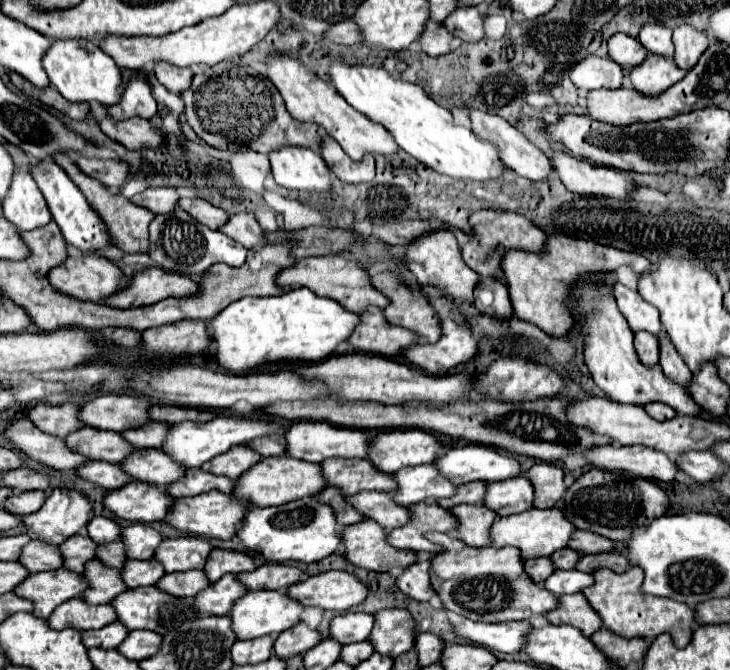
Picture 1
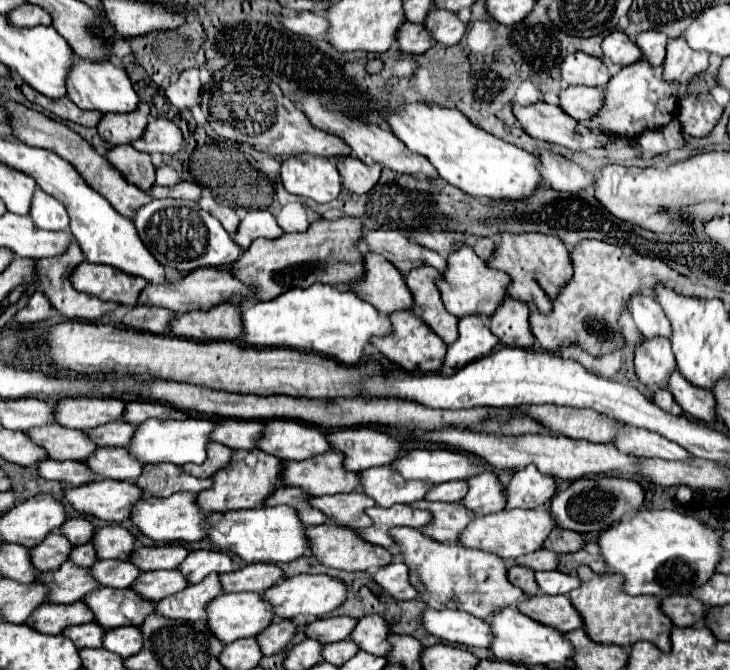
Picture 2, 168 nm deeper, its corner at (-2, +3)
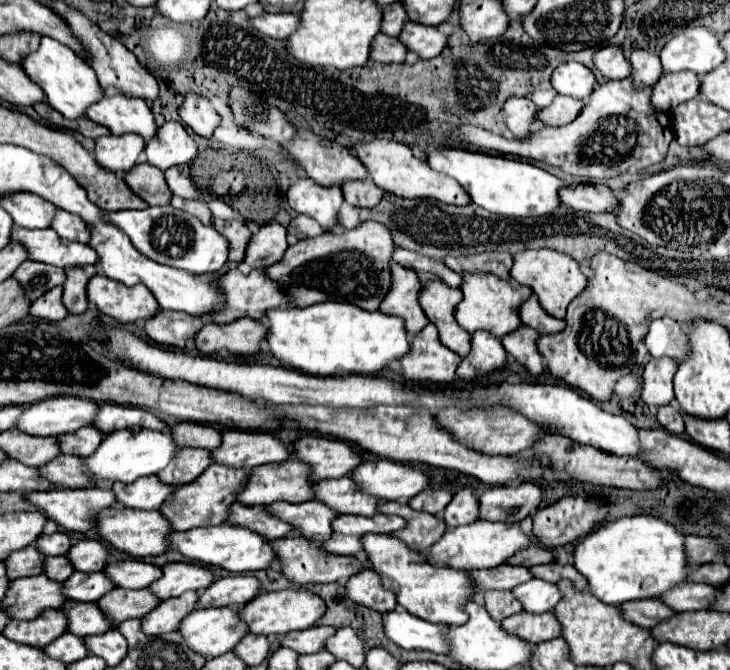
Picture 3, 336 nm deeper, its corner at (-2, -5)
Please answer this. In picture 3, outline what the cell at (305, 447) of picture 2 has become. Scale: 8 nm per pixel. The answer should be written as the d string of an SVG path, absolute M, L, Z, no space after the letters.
M223 429L223 445L213 449L215 463L239 469L251 469L263 463L287 461L291 447L271 433L251 433L239 429Z

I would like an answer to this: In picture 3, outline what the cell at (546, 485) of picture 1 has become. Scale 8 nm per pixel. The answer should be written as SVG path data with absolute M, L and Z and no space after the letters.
M535 483L491 487L479 497L479 519L517 523L523 521L531 509L539 505L539 501L541 489Z

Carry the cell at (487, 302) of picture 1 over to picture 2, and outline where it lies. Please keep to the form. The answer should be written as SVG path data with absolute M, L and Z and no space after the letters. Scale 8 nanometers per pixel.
M505 295L501 305L489 317L489 329L501 343L511 347L533 347L535 337L529 329L529 305Z

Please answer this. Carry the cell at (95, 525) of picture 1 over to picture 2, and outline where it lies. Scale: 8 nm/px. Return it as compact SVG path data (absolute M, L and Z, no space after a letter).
M79 517L79 519L67 519L65 525L61 527L61 533L73 543L73 545L83 545L83 543L89 543L95 535L95 525L85 519L85 517Z

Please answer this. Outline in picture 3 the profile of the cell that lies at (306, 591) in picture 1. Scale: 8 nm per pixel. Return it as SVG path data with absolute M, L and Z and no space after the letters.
M285 589L277 593L259 593L247 605L241 607L239 617L247 623L249 633L253 635L283 635L289 631L301 631L315 625L315 621L325 613L323 601L309 593L307 589Z

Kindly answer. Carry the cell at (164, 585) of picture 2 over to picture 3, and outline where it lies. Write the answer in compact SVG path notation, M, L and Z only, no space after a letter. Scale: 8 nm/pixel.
M115 587L111 593L105 593L97 605L103 609L103 613L107 613L109 621L113 621L113 627L117 627L121 621L145 617L159 605L159 599L149 589L131 591Z

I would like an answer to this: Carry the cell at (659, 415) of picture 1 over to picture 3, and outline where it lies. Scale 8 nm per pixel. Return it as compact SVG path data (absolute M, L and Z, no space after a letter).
M665 405L665 407L659 407L657 411L657 421L661 423L661 427L673 435L681 435L685 431L685 425L683 425L683 417L677 409L673 409L671 405Z

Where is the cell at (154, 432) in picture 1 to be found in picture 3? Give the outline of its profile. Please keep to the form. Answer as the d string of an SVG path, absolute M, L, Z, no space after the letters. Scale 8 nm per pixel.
M91 425L87 429L79 429L79 433L67 433L67 437L57 437L59 451L65 455L77 455L77 457L91 455L99 447L101 439L103 439L103 433Z

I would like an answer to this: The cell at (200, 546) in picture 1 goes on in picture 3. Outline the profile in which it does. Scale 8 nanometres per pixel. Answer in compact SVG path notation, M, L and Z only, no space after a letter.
M125 559L125 561L109 561L103 573L107 573L107 577L111 577L111 581L115 581L117 587L143 589L149 587L161 575L161 569L137 559Z

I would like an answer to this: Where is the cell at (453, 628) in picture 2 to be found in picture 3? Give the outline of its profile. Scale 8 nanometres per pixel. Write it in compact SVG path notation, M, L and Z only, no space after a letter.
M391 611L383 615L383 629L387 639L391 639L401 649L427 649L433 653L447 653L445 625L423 621L407 611Z

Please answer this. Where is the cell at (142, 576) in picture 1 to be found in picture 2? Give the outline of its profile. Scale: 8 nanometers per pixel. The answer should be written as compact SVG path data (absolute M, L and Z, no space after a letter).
M99 561L91 567L91 575L99 581L99 585L115 589L125 589L133 585L133 581L141 573L143 571L135 567L131 561Z

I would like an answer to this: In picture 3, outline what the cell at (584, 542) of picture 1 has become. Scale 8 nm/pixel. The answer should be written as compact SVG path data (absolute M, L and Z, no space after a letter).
M531 543L527 549L519 549L519 553L515 553L515 557L511 557L511 561L505 561L509 565L539 565L539 563L551 563L553 561L553 553L543 549L539 543Z

